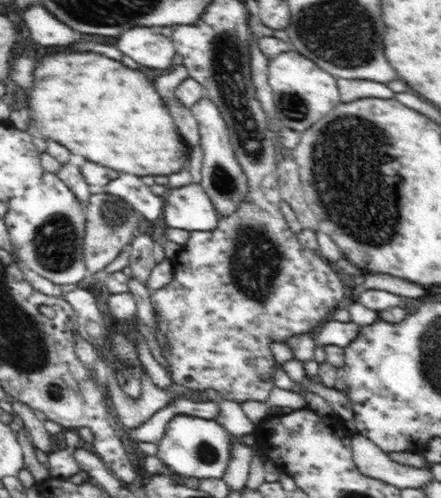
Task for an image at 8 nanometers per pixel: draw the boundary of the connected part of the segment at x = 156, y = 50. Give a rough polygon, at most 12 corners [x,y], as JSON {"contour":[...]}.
{"contour":[[136,26],[118,36],[122,54],[142,66],[170,69],[168,32]]}

